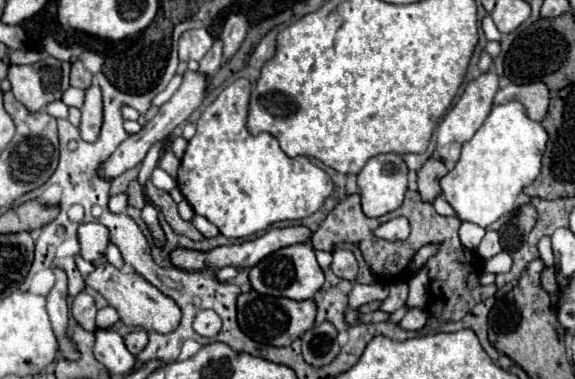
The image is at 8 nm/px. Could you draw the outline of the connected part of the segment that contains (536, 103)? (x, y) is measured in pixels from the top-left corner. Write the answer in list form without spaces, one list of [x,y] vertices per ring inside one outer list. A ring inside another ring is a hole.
[[[509,83],[501,87],[493,99],[495,105],[505,105],[509,101],[519,101],[525,107],[525,113],[533,121],[541,121],[549,107],[549,91],[543,83],[529,83],[529,85],[515,85]]]

